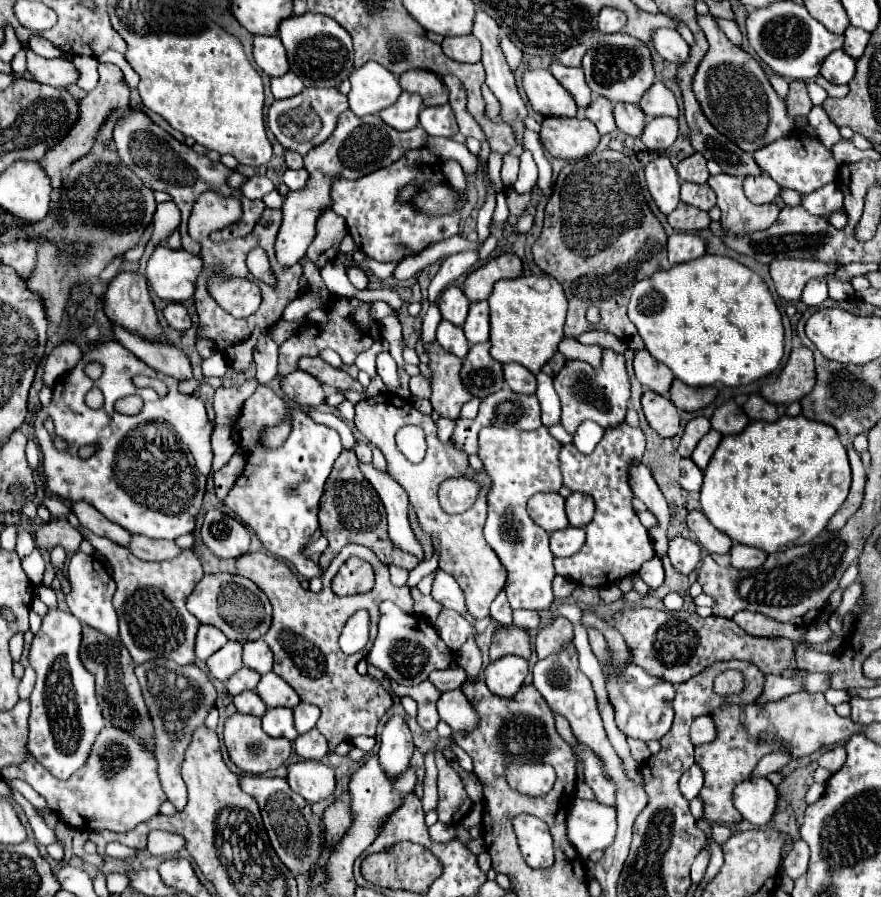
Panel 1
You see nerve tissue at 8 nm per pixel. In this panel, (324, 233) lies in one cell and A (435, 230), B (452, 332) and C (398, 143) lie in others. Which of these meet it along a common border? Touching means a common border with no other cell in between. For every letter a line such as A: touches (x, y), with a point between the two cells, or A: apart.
A: touches (341, 217)
B: apart
C: touches (315, 229)

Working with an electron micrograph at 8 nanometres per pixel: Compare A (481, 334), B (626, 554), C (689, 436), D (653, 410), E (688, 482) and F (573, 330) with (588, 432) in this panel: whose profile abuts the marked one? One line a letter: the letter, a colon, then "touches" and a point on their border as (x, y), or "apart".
A: apart
B: touches (593, 448)
C: apart
D: apart
E: apart
F: apart

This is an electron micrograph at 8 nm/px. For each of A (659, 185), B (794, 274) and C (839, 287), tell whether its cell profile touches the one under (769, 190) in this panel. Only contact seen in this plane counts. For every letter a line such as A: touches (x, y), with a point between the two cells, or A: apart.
A: apart
B: apart
C: apart

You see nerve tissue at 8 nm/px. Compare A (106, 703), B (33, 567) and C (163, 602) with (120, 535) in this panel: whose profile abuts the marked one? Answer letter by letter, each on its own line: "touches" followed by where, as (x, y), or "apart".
A: apart
B: apart
C: touches (102, 536)

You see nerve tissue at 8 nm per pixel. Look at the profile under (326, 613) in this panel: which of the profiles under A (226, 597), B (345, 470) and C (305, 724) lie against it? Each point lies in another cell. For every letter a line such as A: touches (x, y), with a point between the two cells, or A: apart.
A: touches (265, 595)
B: touches (361, 545)
C: touches (316, 706)

